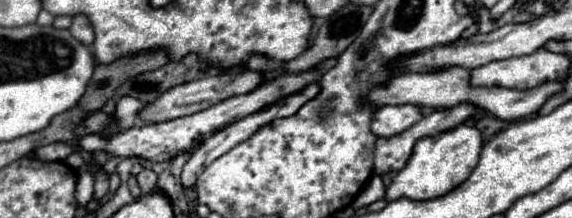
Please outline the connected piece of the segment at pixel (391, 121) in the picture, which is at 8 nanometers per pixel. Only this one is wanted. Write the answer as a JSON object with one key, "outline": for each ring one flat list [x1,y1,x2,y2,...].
{"outline":[[386,105,380,107,372,117,372,133,376,137,392,137,422,119,416,105]]}

